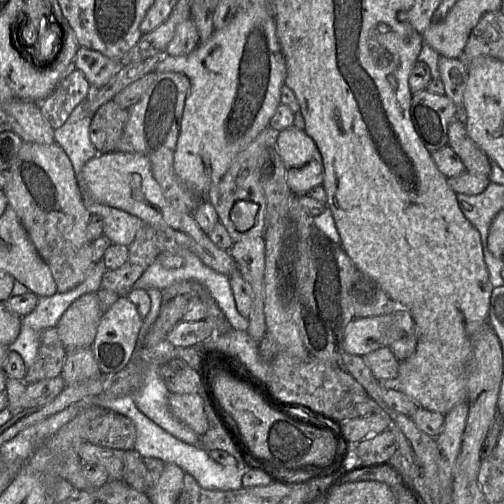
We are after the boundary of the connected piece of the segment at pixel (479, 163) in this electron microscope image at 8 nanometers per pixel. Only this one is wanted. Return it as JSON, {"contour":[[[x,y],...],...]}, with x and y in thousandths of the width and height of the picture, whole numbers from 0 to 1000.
{"contour":[[[903,232],[889,250],[889,284],[911,310],[923,337],[935,345],[970,351],[972,315],[935,276],[919,236]]]}

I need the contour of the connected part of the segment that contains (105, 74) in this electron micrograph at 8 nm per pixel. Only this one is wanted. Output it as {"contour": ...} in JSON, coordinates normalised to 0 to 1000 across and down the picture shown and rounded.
{"contour":[[[159,93],[145,133],[159,139],[181,171],[198,175],[244,133],[240,119],[220,117],[194,101]]]}

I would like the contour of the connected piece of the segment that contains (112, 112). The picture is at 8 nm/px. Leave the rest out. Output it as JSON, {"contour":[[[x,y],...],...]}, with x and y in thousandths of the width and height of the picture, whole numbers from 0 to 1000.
{"contour":[[[218,198],[185,228],[177,268],[194,306],[224,302],[236,284],[254,236],[254,216]]]}

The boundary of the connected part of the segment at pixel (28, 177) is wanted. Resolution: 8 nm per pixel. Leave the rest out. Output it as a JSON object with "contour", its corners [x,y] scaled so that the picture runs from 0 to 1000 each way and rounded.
{"contour":[[[46,282],[18,337],[22,357],[6,375],[18,409],[95,524],[113,579],[145,575],[169,556],[188,522],[183,518],[185,480],[173,468],[179,423],[137,312],[109,282]]]}

